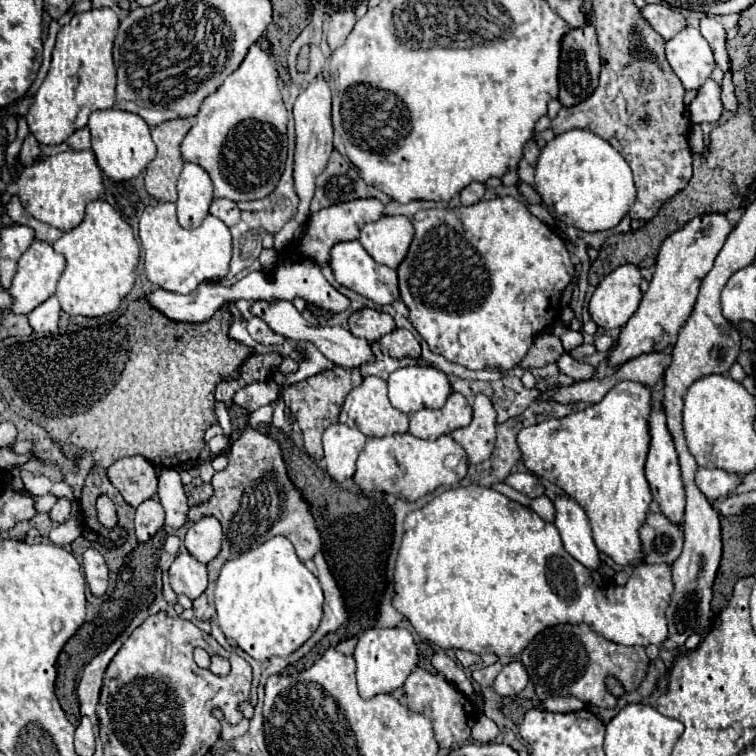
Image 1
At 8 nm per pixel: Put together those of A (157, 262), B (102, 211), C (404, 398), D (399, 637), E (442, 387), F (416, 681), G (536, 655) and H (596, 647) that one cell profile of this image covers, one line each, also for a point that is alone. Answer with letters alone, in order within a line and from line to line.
A
B
C E
D
F
G H

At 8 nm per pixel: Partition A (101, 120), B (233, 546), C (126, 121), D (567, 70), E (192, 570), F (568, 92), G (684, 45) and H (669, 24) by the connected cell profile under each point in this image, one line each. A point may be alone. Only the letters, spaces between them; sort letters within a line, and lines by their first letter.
A C
B
D F
E
G
H

